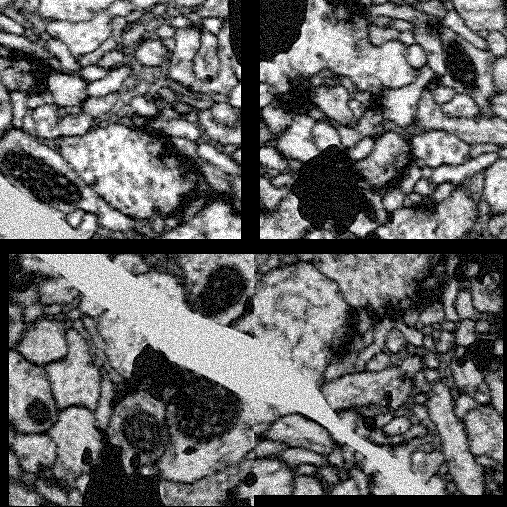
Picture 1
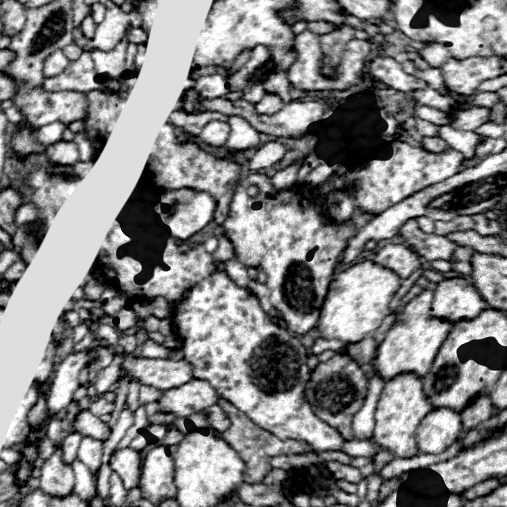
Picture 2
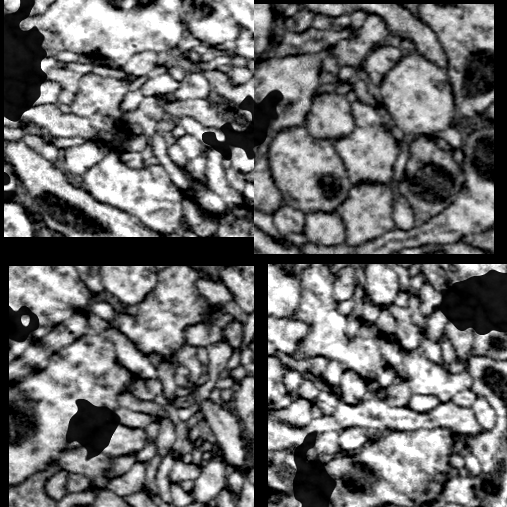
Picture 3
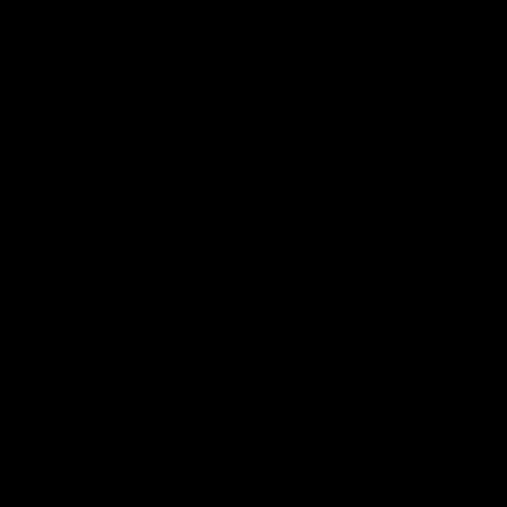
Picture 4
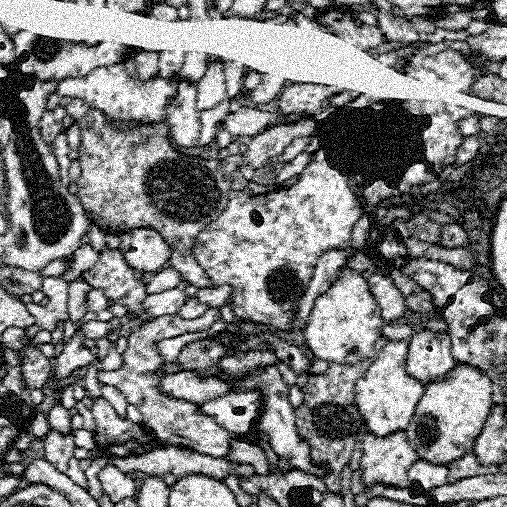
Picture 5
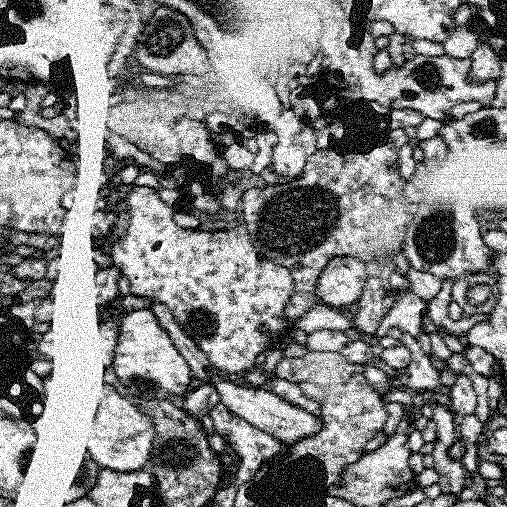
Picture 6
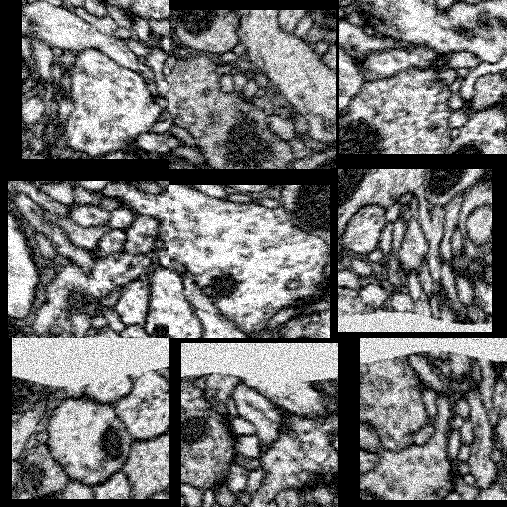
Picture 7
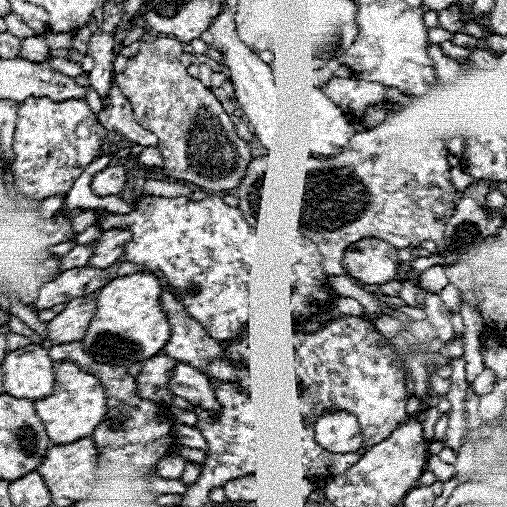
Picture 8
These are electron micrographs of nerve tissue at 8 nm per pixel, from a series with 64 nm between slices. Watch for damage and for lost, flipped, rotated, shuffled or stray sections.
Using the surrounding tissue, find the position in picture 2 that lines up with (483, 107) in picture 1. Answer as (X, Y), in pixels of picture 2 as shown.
(32, 59)

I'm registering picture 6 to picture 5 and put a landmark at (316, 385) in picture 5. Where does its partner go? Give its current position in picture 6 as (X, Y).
(190, 419)

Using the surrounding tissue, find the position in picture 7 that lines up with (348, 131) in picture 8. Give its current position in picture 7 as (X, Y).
(361, 81)

